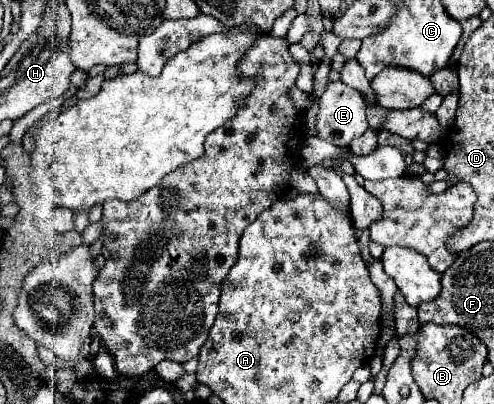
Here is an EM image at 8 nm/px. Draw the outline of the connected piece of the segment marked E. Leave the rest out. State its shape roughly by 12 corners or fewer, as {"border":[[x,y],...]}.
{"border":[[341,81],[319,99],[319,137],[337,147],[369,129],[365,99]]}

